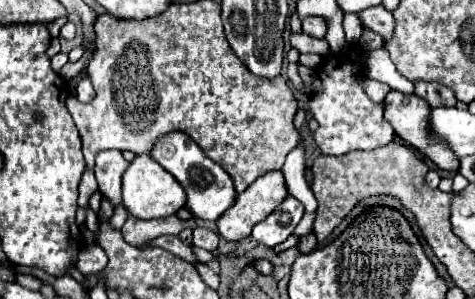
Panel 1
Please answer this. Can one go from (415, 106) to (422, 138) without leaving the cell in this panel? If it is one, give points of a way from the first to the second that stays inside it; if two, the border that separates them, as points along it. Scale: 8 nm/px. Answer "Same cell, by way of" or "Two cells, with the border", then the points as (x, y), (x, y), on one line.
Same cell, by way of (413, 122)

